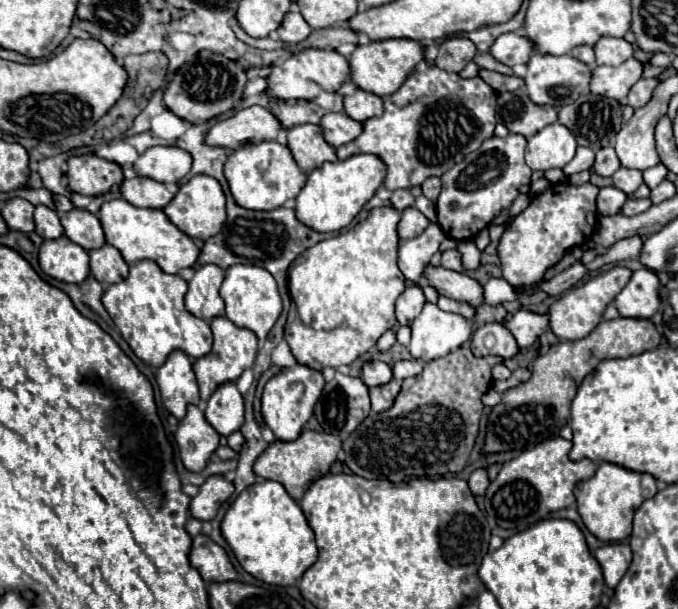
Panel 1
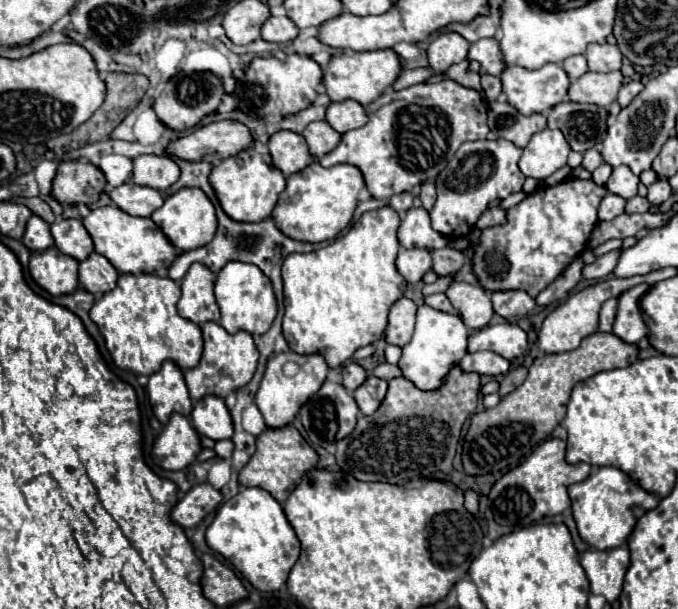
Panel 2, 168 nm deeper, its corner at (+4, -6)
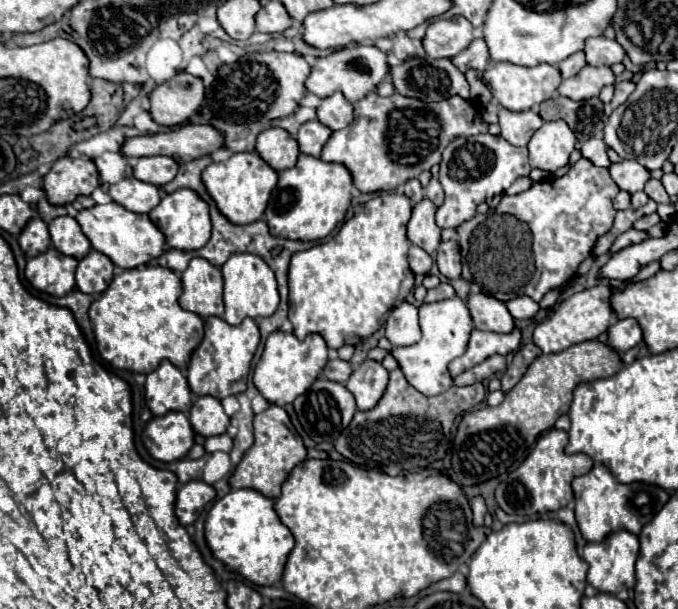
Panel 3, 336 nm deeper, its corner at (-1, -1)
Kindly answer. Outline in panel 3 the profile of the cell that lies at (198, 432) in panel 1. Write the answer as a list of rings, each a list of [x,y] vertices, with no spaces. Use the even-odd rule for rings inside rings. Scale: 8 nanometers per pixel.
[[[170,411],[152,419],[142,431],[142,443],[158,461],[178,461],[188,455],[194,445],[194,429],[180,411]]]

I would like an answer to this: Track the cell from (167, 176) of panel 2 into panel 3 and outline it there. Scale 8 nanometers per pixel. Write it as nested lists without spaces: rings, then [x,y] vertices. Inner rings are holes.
[[[152,155],[152,157],[140,157],[134,167],[134,177],[146,183],[152,183],[156,187],[162,187],[170,183],[178,173],[178,163],[172,157],[164,155]]]

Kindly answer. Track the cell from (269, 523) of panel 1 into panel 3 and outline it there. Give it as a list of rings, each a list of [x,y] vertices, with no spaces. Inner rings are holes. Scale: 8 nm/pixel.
[[[232,489],[218,499],[206,519],[206,543],[214,557],[254,585],[274,585],[282,579],[282,571],[290,551],[294,549],[294,535],[278,519],[274,501],[266,499],[254,489]]]

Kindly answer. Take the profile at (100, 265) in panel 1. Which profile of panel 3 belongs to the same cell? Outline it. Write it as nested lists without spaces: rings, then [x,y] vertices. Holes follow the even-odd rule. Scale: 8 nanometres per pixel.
[[[90,251],[88,255],[84,255],[78,261],[76,267],[76,287],[82,293],[90,293],[90,295],[98,295],[102,291],[106,291],[106,287],[112,283],[114,279],[114,263],[98,251]]]

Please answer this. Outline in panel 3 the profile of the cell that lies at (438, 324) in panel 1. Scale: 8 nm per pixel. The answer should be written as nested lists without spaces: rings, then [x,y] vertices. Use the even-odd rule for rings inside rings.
[[[454,297],[454,299],[438,301],[438,303],[422,303],[420,327],[422,327],[422,339],[410,347],[394,347],[392,355],[398,361],[408,383],[420,393],[434,397],[434,395],[440,395],[442,391],[448,391],[454,385],[454,379],[448,371],[448,363],[466,351],[470,331],[474,329],[474,321],[468,313],[466,303]]]

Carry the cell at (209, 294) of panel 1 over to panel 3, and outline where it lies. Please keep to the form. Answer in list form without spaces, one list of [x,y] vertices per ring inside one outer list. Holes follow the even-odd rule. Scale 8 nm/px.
[[[194,257],[188,269],[182,273],[180,305],[200,317],[222,317],[222,271],[210,265],[206,259]]]

